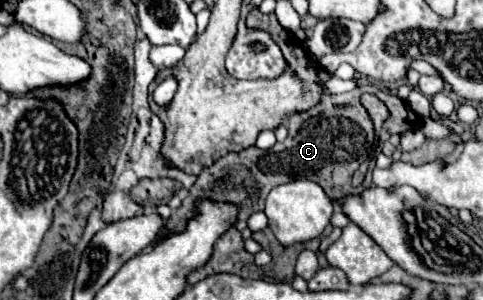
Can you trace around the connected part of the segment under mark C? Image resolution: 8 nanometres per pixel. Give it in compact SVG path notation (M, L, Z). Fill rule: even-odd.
M370 84L358 86L352 92L344 92L344 94L326 94L310 110L296 112L286 120L288 138L284 142L276 142L270 150L260 150L256 146L250 146L242 152L226 154L218 162L214 162L210 168L202 170L198 174L196 184L190 188L190 194L182 202L182 206L174 210L168 222L164 224L156 242L164 240L170 234L184 232L186 224L196 216L198 200L230 202L238 206L236 220L248 220L252 212L264 210L266 194L274 186L286 184L292 180L312 180L320 184L332 200L344 198L348 194L356 194L356 188L352 186L352 174L370 156L374 148L374 126L366 108L360 102L360 96L364 92L378 96L386 106L394 106L394 118L404 118L404 128L410 128L410 130L422 128L422 118L410 110L408 102L392 96L386 90L382 92ZM218 178L224 178L222 186L214 186Z

